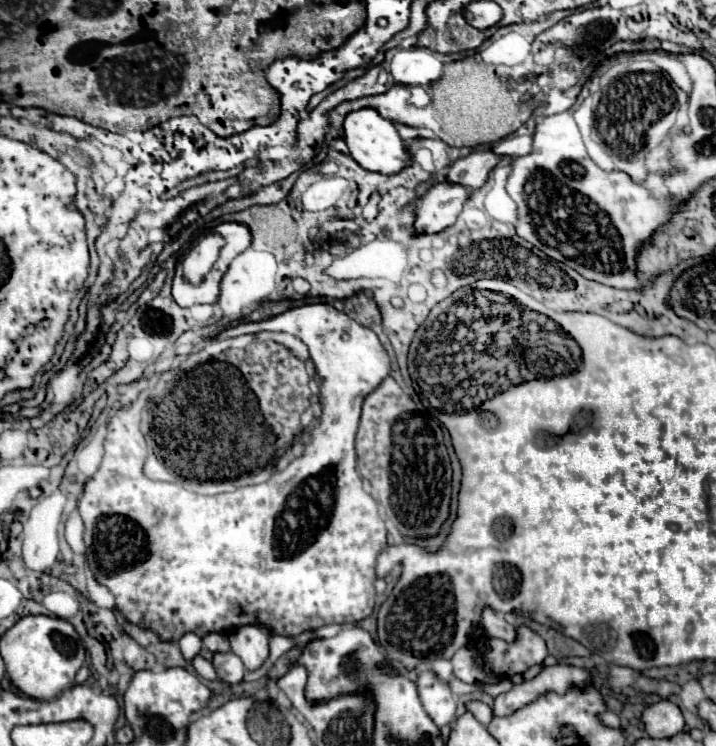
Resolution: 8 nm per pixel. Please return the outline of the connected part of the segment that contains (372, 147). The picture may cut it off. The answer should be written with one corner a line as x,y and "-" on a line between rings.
363,108
363,110
355,110
345,118
345,142
349,146
351,156
365,168
371,172
379,172
379,174
397,174
401,172
405,166
411,164
411,152
405,144
405,140
399,136
395,124
391,120
385,120
377,110
373,108

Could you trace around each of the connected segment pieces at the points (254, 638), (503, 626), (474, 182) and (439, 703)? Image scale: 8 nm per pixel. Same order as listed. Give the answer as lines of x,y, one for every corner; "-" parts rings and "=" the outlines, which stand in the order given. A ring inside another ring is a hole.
243,626
229,634
231,650
243,660
247,670
257,670
269,658
269,638
257,626
=
491,608
483,610
483,628
491,638
501,638
505,642
515,642
517,640
517,630
511,626
503,614
493,612
=
491,148
473,150
469,156
459,158
451,164
447,180
469,188
481,188
487,182
489,172
499,164
499,160
501,156
495,154
=
431,672
419,674
417,690
425,712
437,726
451,724
455,720
455,700
447,686
439,686
437,678

